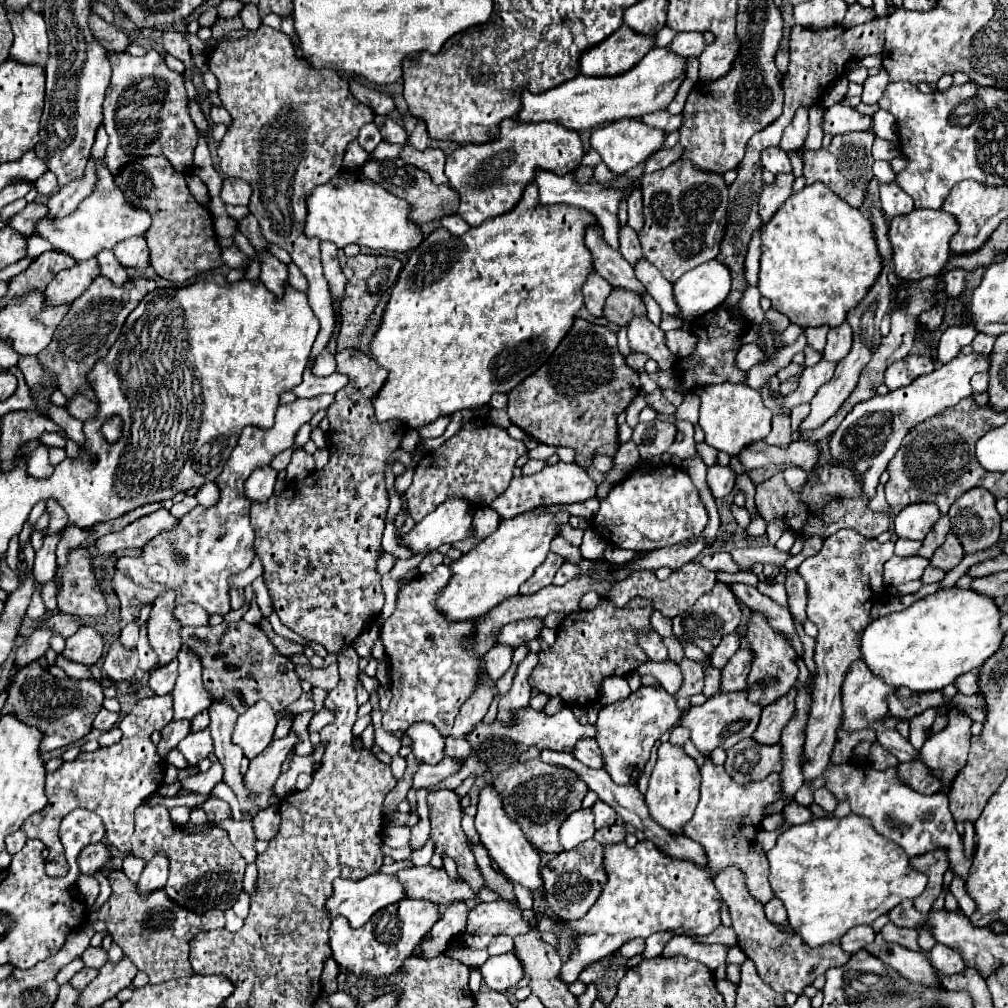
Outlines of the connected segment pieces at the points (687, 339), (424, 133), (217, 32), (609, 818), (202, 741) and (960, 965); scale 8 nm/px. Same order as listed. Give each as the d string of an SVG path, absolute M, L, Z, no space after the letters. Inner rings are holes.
M688 330L666 332L666 344L674 356L686 356L694 350L694 336Z
M418 120L414 132L410 134L408 138L408 144L414 146L416 150L424 150L426 148L426 142L428 142L428 130L426 130L426 124L422 120Z
M234 16L234 18L218 18L216 24L212 26L212 36L222 38L230 30L238 30L238 28L242 28L242 20L238 16Z
M596 800L590 810L592 810L594 818L596 818L596 820L594 820L594 828L596 828L596 830L600 830L600 828L610 826L610 824L616 822L614 810L612 810L610 806L606 806L606 802L602 802L602 800Z
M206 728L206 730L202 730L202 732L188 734L188 736L178 744L178 750L180 750L182 756L186 758L188 766L190 766L190 768L196 768L198 762L204 760L204 758L214 750L210 730Z
M936 944L932 950L930 950L930 962L932 966L946 974L946 976L952 976L952 974L958 974L962 972L966 966L964 966L964 960L962 956L956 952L956 950L950 950L948 946L942 946L942 944Z

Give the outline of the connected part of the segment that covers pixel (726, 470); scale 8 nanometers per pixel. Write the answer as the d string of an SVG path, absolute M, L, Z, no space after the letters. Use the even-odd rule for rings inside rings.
M716 464L708 468L708 486L716 500L722 500L724 496L728 496L734 490L734 482L736 482L736 474L730 466Z

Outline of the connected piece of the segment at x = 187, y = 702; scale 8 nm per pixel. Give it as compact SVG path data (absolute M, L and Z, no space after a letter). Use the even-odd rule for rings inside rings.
M182 648L178 652L178 680L172 690L174 696L174 722L192 720L196 714L210 708L210 694L202 684L202 666L196 654Z

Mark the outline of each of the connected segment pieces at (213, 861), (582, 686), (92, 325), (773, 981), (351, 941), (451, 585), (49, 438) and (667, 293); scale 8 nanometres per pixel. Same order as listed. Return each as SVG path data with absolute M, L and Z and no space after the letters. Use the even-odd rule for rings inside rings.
M138 806L136 830L132 840L132 852L144 860L150 860L158 852L166 852L170 858L170 876L166 894L194 912L206 912L212 908L228 910L242 892L242 878L246 860L230 842L226 830L212 828L200 834L186 834L170 822L166 806Z
M632 598L622 608L602 600L594 610L568 614L558 626L556 644L550 652L540 652L540 664L530 674L530 686L546 696L560 696L570 706L592 704L606 676L628 676L640 662L648 660L634 646L634 630L652 630L650 614L652 604L646 598Z
M98 276L90 288L72 302L70 310L58 324L58 330L54 332L52 342L36 356L40 366L48 372L54 374L58 382L58 390L70 398L78 386L86 386L86 370L94 366L94 362L110 350L112 342L118 338L122 324L126 316L138 306L138 302L146 296L146 278L134 278L128 280L126 284L118 286L110 282L106 276Z
M726 866L712 878L714 878L714 886L718 888L720 896L724 898L724 902L730 908L732 928L738 936L738 946L756 964L758 976L762 976L762 980L772 990L776 990L778 994L784 994L784 992L802 994L804 986L810 986L816 976L820 976L828 968L834 968L840 964L838 960L842 954L838 954L836 942L810 950L810 946L806 946L802 942L802 938L798 938L798 934L786 934L780 926L774 926L772 922L768 922L764 916L764 904L760 904L748 892L746 876L742 874L742 870L738 866Z
M402 898L386 906L356 930L350 928L346 918L334 918L330 926L330 946L334 952L334 960L342 968L348 968L354 974L360 972L368 972L374 976L392 974L392 970L398 970L404 958L408 958L414 952L418 942L432 930L438 918L440 914L434 902L412 900L412 898Z
M526 512L514 520L502 520L498 530L482 540L472 552L464 554L450 564L452 576L448 584L440 590L436 598L438 612L448 622L464 622L482 616L486 610L494 608L498 602L516 596L518 588L530 572L534 572L546 558L554 534L558 534L558 524L568 522L570 514L534 514Z
M44 432L38 440L42 444L46 444L46 446L58 446L58 448L64 448L66 446L66 440L60 434L56 434L56 432Z
M640 258L634 264L634 274L652 294L652 298L660 304L664 314L678 316L678 306L674 306L674 298L672 298L672 284L660 274L660 270L656 270L646 258Z

